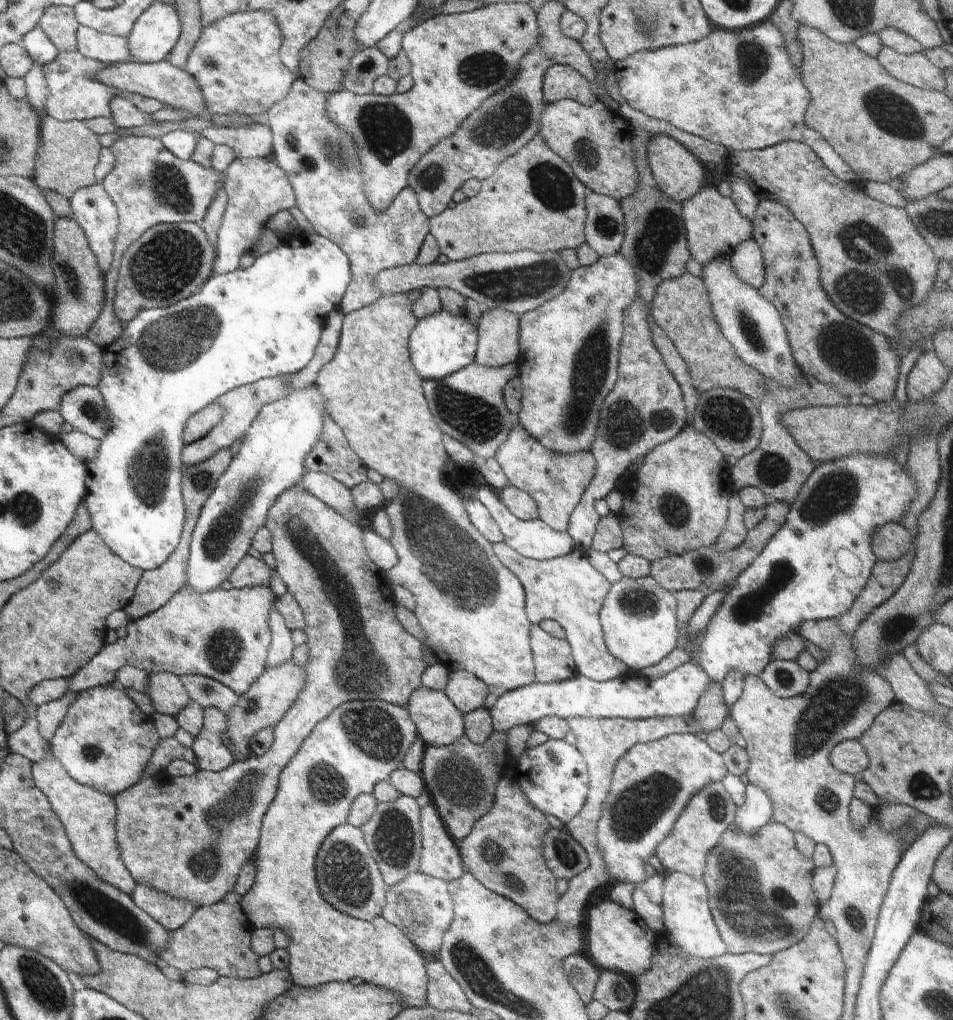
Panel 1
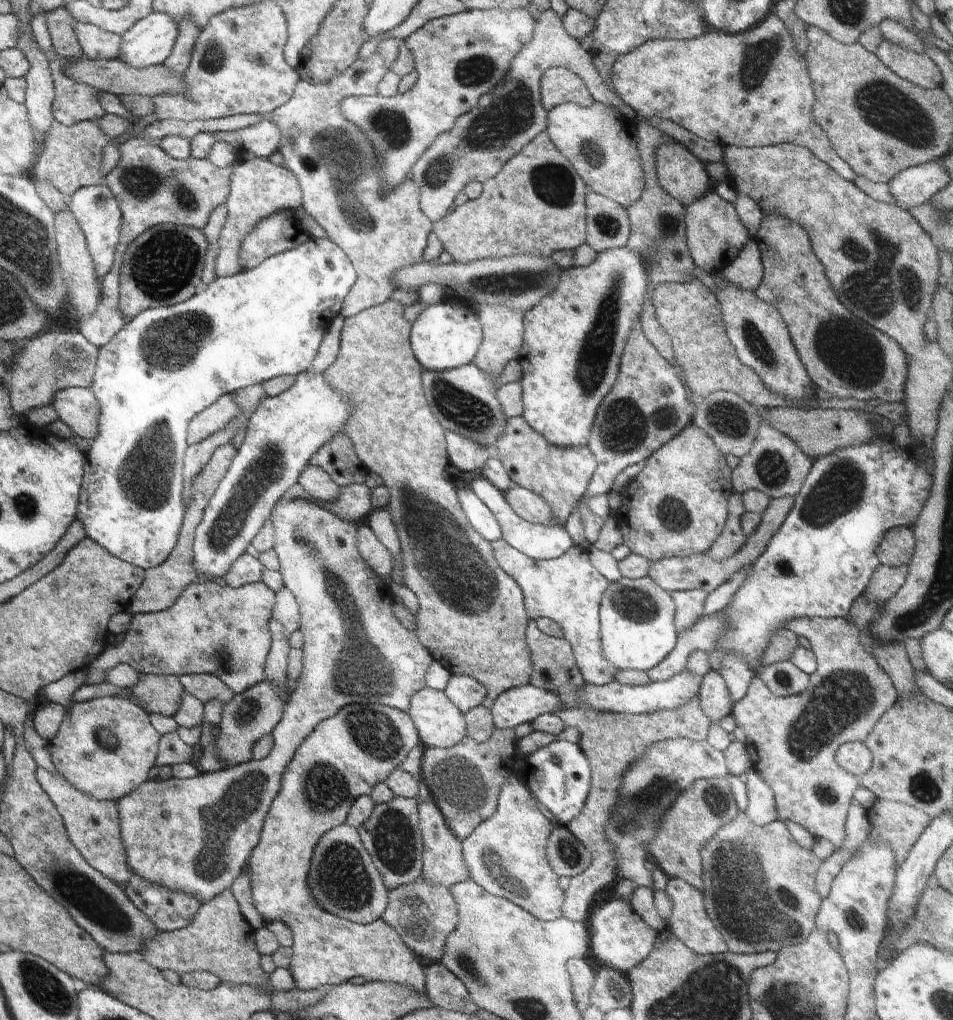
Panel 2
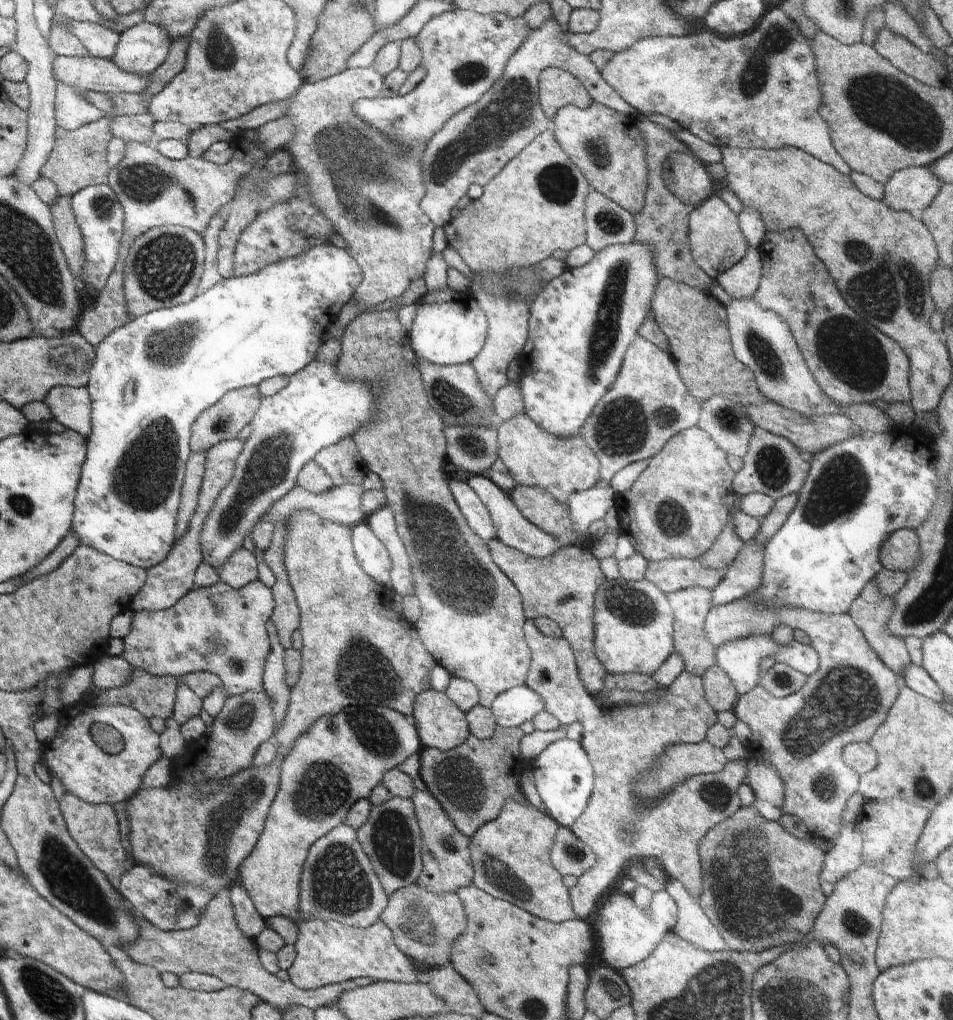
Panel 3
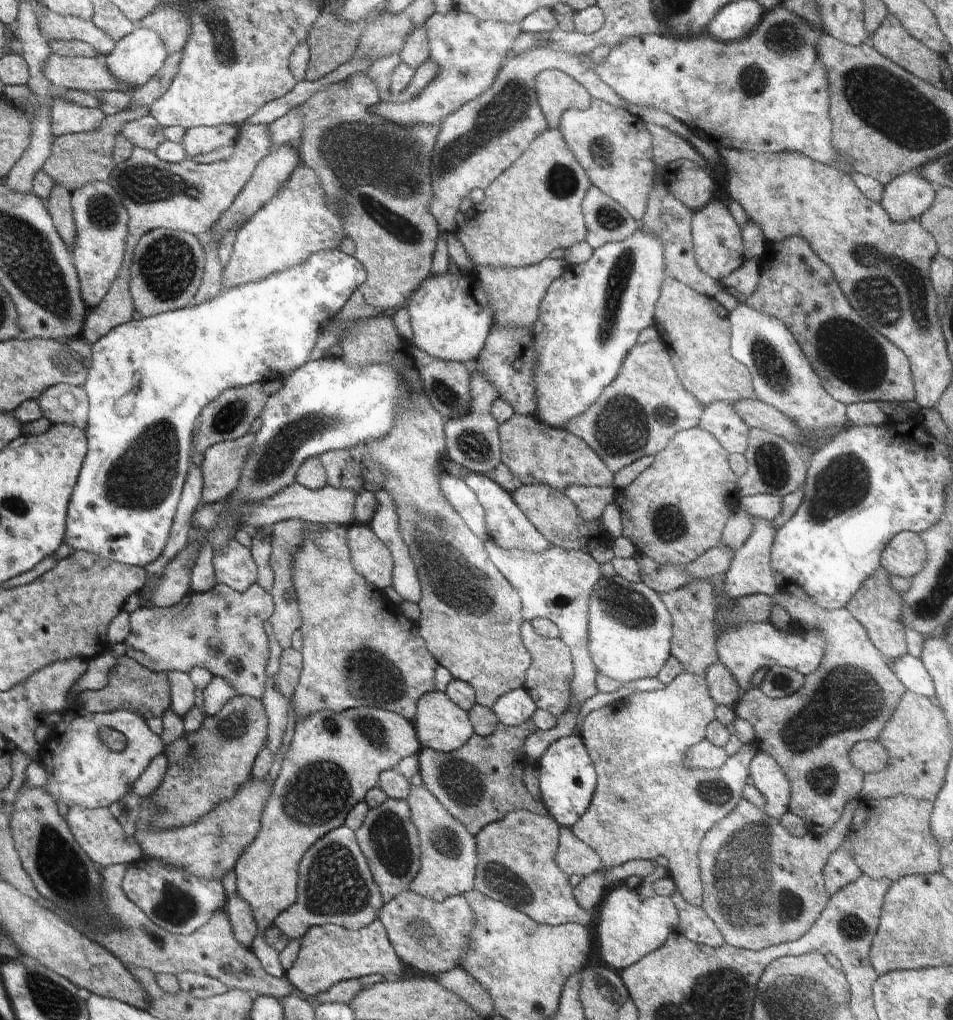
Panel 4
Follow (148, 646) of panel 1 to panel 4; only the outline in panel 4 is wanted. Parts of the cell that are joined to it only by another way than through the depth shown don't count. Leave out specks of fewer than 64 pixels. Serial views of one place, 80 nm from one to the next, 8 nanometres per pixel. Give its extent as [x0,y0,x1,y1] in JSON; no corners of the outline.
[123,583,274,699]

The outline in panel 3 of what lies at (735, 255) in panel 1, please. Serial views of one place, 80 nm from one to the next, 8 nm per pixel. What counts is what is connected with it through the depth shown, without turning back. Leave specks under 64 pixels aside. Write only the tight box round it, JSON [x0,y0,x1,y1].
[715,248,762,298]

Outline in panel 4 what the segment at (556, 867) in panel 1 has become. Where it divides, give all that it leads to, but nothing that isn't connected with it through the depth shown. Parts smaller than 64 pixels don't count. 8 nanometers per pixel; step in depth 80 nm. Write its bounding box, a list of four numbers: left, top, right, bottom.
[555,828,602,877]

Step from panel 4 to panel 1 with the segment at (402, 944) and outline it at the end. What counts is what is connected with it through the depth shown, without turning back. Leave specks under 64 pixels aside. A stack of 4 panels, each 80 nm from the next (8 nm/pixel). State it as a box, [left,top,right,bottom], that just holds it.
[381,872,454,956]

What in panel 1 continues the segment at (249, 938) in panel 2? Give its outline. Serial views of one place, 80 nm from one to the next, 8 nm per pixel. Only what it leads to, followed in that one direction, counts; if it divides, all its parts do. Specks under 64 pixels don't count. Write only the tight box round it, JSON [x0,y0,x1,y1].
[158,894,261,979]

